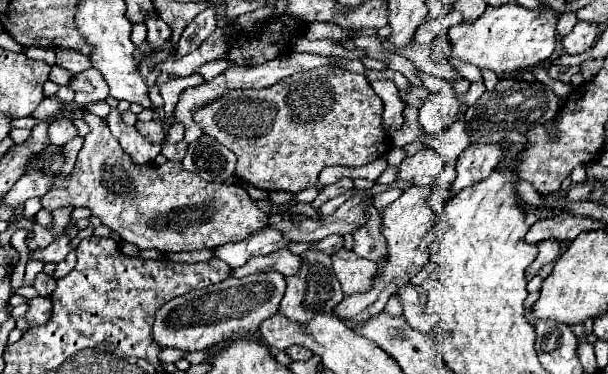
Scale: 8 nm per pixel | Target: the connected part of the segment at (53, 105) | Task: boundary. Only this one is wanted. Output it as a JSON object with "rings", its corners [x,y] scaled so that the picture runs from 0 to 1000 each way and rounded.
{"rings":[[[74,262],[74,267],[67,273],[67,283],[61,283],[61,294],[58,294],[51,310],[61,310],[61,316],[67,316],[67,321],[77,321],[81,310],[90,310],[90,305],[100,294],[100,278],[104,278],[104,273],[97,273],[94,262]]]}

